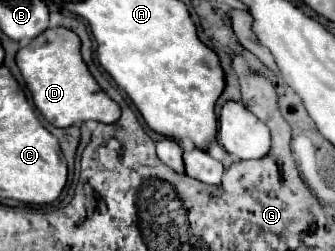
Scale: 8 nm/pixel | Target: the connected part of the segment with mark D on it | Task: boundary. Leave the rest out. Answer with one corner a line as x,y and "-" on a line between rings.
48,28
28,46
16,54
18,68
32,92
34,106
56,128
68,128
78,122
96,120
102,124
114,124
120,118
120,106
100,90
98,82
90,74
86,62
80,56
80,38
68,28

